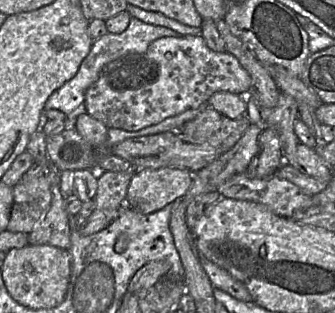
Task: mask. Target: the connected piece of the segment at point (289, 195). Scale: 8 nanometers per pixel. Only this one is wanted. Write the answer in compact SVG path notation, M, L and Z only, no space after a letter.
M246 173L234 175L219 185L218 191L224 197L261 203L275 214L289 218L298 210L312 206L313 195L306 194L298 186L280 178L276 173L263 179L249 178Z

